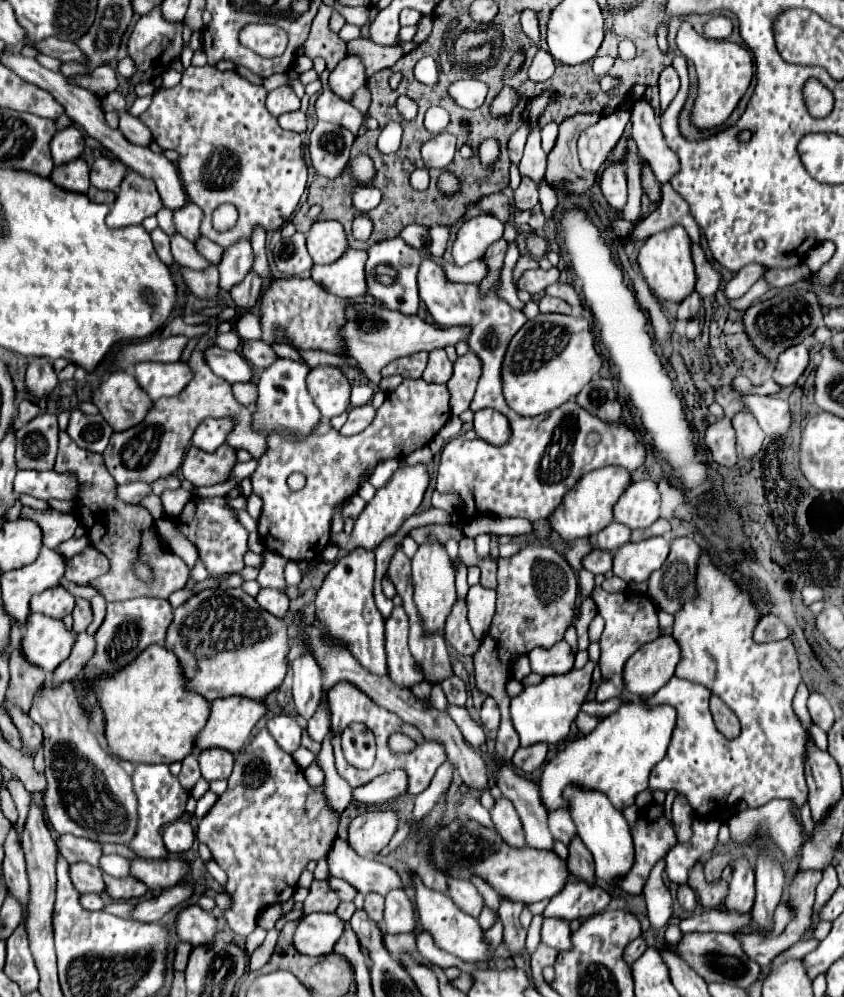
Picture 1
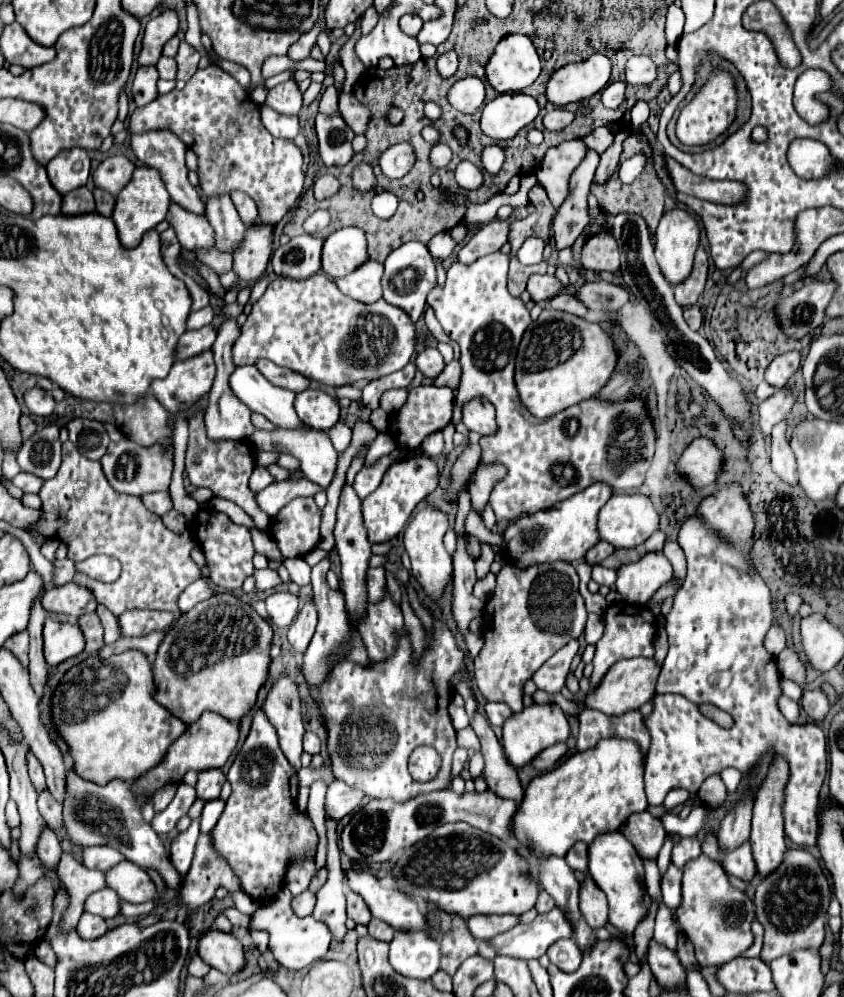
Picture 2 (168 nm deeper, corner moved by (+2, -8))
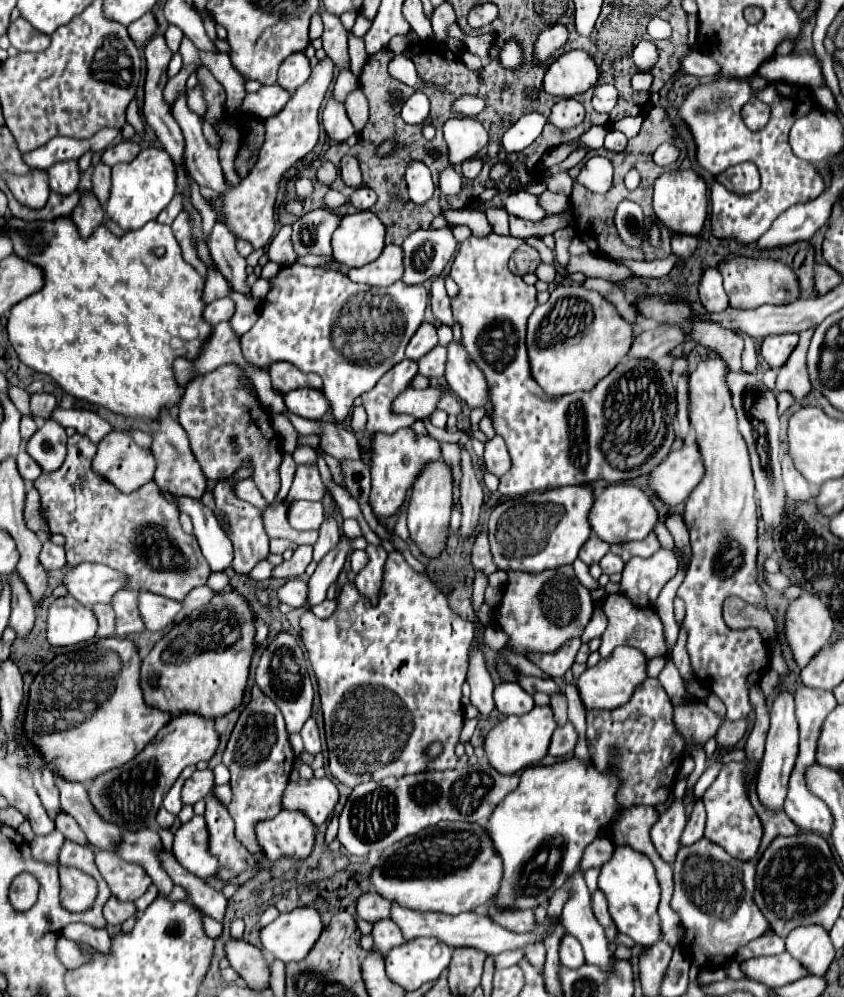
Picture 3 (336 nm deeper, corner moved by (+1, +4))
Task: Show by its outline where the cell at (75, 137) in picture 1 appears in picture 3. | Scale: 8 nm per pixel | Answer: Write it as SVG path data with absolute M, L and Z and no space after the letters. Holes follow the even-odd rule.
M65 160L65 162L55 162L51 168L47 168L47 176L51 190L59 194L73 194L79 186L81 172L77 160Z

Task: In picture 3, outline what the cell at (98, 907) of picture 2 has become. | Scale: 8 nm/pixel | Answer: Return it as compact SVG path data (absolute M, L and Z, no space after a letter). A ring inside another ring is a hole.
M109 896L109 900L103 906L103 916L107 924L123 924L129 916L135 914L135 904L133 902L121 902L117 896Z

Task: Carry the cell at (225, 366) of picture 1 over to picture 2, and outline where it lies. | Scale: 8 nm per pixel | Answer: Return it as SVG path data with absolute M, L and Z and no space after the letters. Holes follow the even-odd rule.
M256 366L236 368L230 376L230 388L252 412L260 412L278 428L308 428L294 410L294 392L270 384Z

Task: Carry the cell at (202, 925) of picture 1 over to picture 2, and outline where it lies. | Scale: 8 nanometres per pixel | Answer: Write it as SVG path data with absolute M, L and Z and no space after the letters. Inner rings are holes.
M210 930L200 936L198 954L206 964L228 976L238 974L246 966L242 942L220 930Z

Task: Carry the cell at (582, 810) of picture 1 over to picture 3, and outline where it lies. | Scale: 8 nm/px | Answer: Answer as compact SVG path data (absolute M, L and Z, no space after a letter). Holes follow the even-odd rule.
M615 846L613 856L601 866L599 888L609 902L609 914L619 932L631 936L639 946L653 946L661 940L657 916L659 882L655 878L655 868L645 854L629 846Z

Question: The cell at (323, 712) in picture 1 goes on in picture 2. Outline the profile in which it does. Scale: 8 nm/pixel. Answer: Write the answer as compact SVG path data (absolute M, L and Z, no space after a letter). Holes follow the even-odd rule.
M314 732L304 734L304 752L312 754L312 756L320 752L320 738Z

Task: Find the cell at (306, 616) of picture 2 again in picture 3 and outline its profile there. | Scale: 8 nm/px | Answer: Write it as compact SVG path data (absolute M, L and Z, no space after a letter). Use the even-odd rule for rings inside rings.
M355 538L355 540L341 540L337 544L337 548L333 552L329 552L329 556L325 556L325 560L319 562L317 570L313 572L313 576L309 578L309 596L307 596L307 604L313 608L317 604L321 604L325 600L325 594L327 594L327 588L331 586L331 582L337 580L341 568L343 568L343 562L345 562L345 556L349 550L355 550L355 548L361 548L365 550L367 548L367 540L365 538Z

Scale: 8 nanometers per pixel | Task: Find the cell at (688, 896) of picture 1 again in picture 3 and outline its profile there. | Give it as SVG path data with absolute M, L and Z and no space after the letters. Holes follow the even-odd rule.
M687 778L676 781L672 790L673 802L671 802L671 806L659 816L657 824L653 824L653 828L651 828L651 840L667 864L675 862L677 852L681 848L679 838L681 838L681 832L687 822L685 808L683 808L686 786Z

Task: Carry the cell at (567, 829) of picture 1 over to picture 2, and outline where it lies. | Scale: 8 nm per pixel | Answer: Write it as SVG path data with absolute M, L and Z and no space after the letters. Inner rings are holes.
M576 842L570 852L566 854L566 862L572 870L578 872L586 872L588 870L588 844L584 842Z

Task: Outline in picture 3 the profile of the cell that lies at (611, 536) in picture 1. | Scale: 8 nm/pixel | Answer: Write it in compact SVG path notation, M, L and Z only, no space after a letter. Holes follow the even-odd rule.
M591 534L591 538L583 544L581 552L579 552L579 558L585 562L585 564L597 564L605 554L609 552L609 544L599 540L595 534Z

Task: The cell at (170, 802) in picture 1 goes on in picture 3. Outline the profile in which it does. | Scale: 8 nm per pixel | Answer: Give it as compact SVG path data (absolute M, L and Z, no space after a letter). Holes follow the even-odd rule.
M189 766L189 768L185 768L183 772L181 772L181 776L175 780L175 784L171 786L171 790L167 792L167 796L165 796L165 800L163 800L163 806L171 812L171 814L177 814L179 810L181 810L181 806L183 806L183 802L181 802L181 788L183 788L183 784L185 784L185 780L193 774L193 766Z

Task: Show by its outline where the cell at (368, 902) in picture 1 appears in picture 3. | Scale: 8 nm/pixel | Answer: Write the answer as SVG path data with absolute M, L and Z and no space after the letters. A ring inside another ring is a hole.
M383 918L377 920L373 924L373 938L375 938L375 946L385 954L391 948L395 948L397 944L403 944L403 936L401 930L397 928L397 924L393 924L393 920Z

